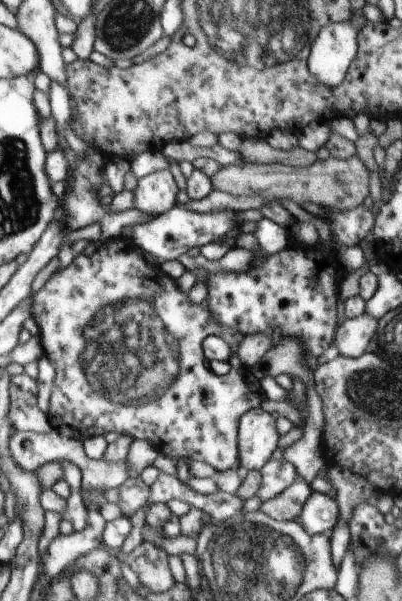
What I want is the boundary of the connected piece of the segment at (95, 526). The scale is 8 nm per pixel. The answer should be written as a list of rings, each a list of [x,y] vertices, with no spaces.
[[[87,509],[87,522],[81,531],[59,534],[48,547],[47,556],[42,561],[46,574],[58,579],[60,572],[79,555],[102,545],[102,532],[105,521],[98,510]]]

